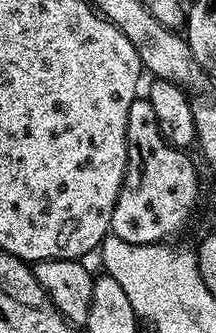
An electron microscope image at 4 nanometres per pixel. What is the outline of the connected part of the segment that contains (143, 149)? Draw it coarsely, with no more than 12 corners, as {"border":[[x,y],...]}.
{"border":[[132,102],[110,232],[170,242],[198,204],[198,172]]}

